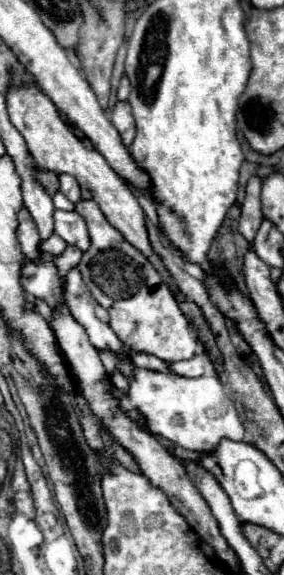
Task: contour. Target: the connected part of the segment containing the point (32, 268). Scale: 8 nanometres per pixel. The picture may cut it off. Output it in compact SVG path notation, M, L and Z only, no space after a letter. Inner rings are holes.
M49 254L43 256L43 262L39 266L35 266L33 262L25 262L21 284L27 294L43 298L51 308L59 306L63 300L63 288L55 274L55 266Z

